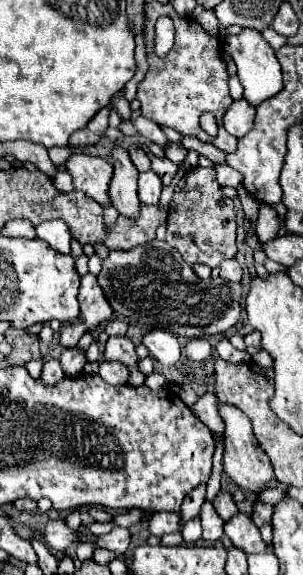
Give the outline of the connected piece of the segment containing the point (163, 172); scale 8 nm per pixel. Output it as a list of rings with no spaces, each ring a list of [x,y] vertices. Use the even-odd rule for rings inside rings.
[[[151,154],[151,168],[161,178],[163,186],[169,186],[171,180],[173,180],[173,176],[175,176],[175,172],[177,172],[177,166],[171,160],[167,160],[167,158],[155,158],[153,154]]]

